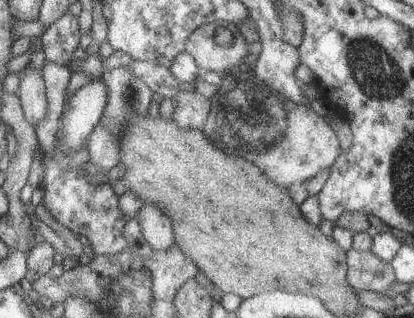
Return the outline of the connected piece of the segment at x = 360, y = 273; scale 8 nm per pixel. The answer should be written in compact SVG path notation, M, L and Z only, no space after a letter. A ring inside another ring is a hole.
M352 249L347 251L348 280L357 291L376 291L390 294L390 286L397 280L392 263L376 256L374 252Z

